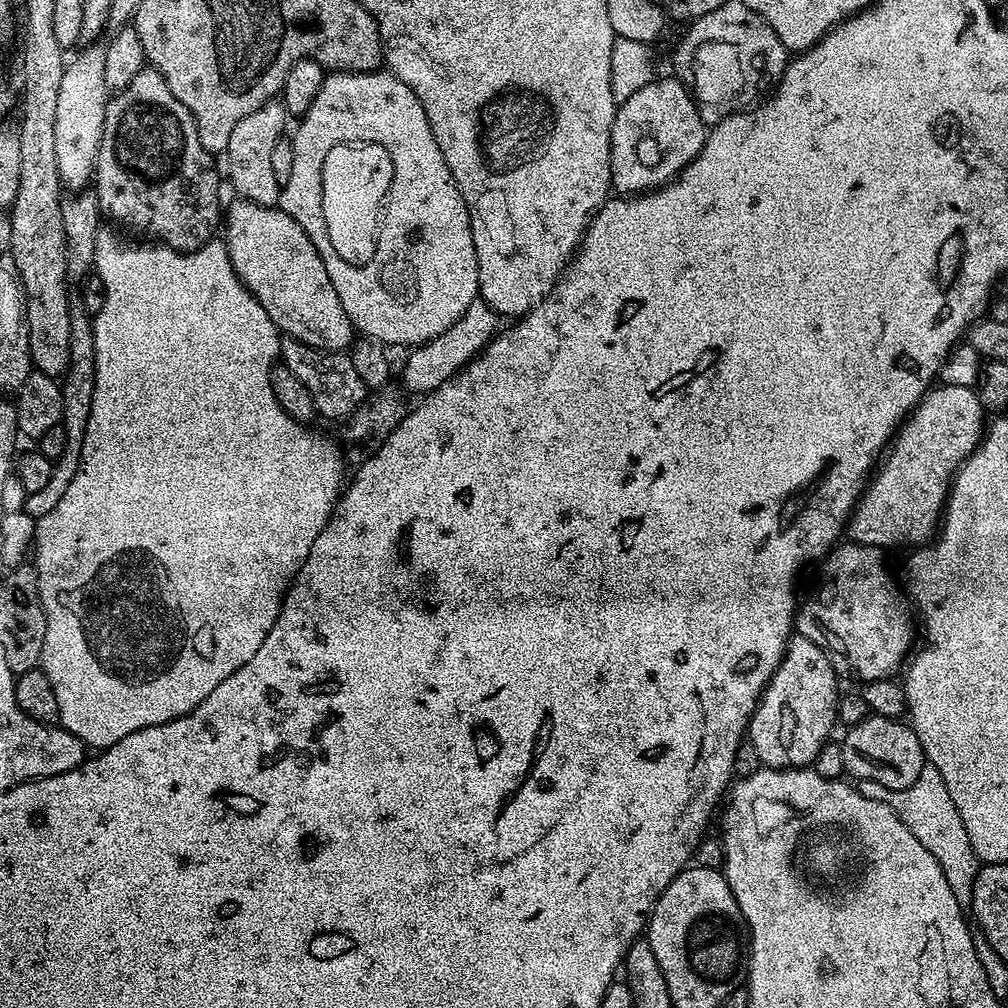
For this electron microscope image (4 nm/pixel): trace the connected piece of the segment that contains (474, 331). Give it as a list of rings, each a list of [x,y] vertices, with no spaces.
[[[477,298],[450,330],[409,351],[410,356],[406,360],[402,374],[405,384],[403,387],[409,393],[412,391],[427,394],[435,391],[442,382],[448,381],[454,373],[463,369],[469,361],[484,351],[485,346],[499,329],[498,323],[499,319],[493,309],[484,300]]]

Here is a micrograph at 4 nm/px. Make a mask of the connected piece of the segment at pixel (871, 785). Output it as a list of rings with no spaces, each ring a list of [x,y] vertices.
[[[925,763],[918,782],[914,782],[914,786],[909,788],[892,792],[886,786],[869,780],[856,780],[854,787],[866,798],[886,802],[893,808],[898,814],[898,818],[902,818],[906,830],[910,830],[910,834],[914,834],[914,838],[918,838],[918,842],[922,842],[922,846],[926,846],[926,850],[930,850],[930,854],[934,854],[934,858],[938,858],[938,866],[942,866],[942,874],[946,874],[946,882],[950,882],[950,890],[954,890],[954,898],[958,898],[961,906],[971,905],[978,861],[974,854],[974,846],[970,846],[966,826],[962,826],[962,817],[958,814],[958,806],[954,806],[954,798],[950,798],[950,790],[946,790],[946,782],[942,782],[942,774],[938,774],[938,770],[932,764]]]

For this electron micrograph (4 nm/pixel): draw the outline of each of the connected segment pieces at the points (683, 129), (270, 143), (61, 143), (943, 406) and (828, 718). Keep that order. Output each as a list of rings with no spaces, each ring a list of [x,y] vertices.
[[[675,75],[662,76],[652,79],[646,86],[642,86],[642,90],[630,94],[630,98],[626,98],[626,102],[619,104],[616,109],[614,126],[610,130],[610,174],[613,189],[617,193],[643,194],[671,184],[687,164],[698,158],[708,137],[706,121],[700,115],[700,108],[688,91],[688,85]]]
[[[273,102],[254,110],[254,114],[246,114],[246,118],[242,118],[242,122],[234,126],[226,159],[228,180],[239,199],[249,200],[255,204],[279,205],[282,186],[278,178],[274,178],[274,165],[270,158],[274,155],[274,146],[285,135],[284,120],[286,121],[286,113],[283,103]]]
[[[84,46],[84,49],[82,48],[75,53],[77,56],[73,60],[71,57],[64,65],[62,86],[58,86],[58,116],[54,118],[54,147],[58,157],[58,174],[60,175],[61,185],[68,190],[84,190],[93,183],[98,146],[102,142],[106,106],[110,99],[108,87],[104,85],[106,54],[103,47]]]
[[[949,384],[929,388],[928,393],[912,411],[912,415],[900,425],[893,436],[882,463],[875,469],[870,483],[865,487],[856,507],[852,509],[846,525],[847,535],[852,535],[849,536],[851,543],[885,550],[900,548],[903,544],[927,545],[941,523],[944,506],[948,503],[948,490],[957,470],[970,458],[972,451],[980,447],[980,441],[984,438],[984,416],[986,409],[976,388]]]
[[[799,634],[793,635],[791,639],[789,639],[787,650],[784,651],[782,662],[774,670],[774,674],[770,678],[770,682],[764,688],[764,693],[760,695],[760,699],[757,700],[756,709],[752,715],[752,721],[748,724],[748,730],[746,733],[747,739],[754,746],[754,750],[758,754],[758,758],[760,759],[761,765],[763,765],[763,767],[803,768],[805,766],[811,765],[813,761],[815,761],[816,755],[820,750],[822,750],[822,746],[829,743],[831,736],[828,735],[831,734],[832,727],[837,727],[838,724],[836,719],[836,707],[838,706],[838,702],[840,701],[840,697],[842,695],[842,688],[839,688],[836,683],[838,683],[838,677],[836,675],[836,671],[834,670],[834,666],[830,662],[830,658],[828,657],[827,652],[825,652],[823,648],[814,646],[814,642],[810,642],[807,638],[805,638],[805,636]]]

